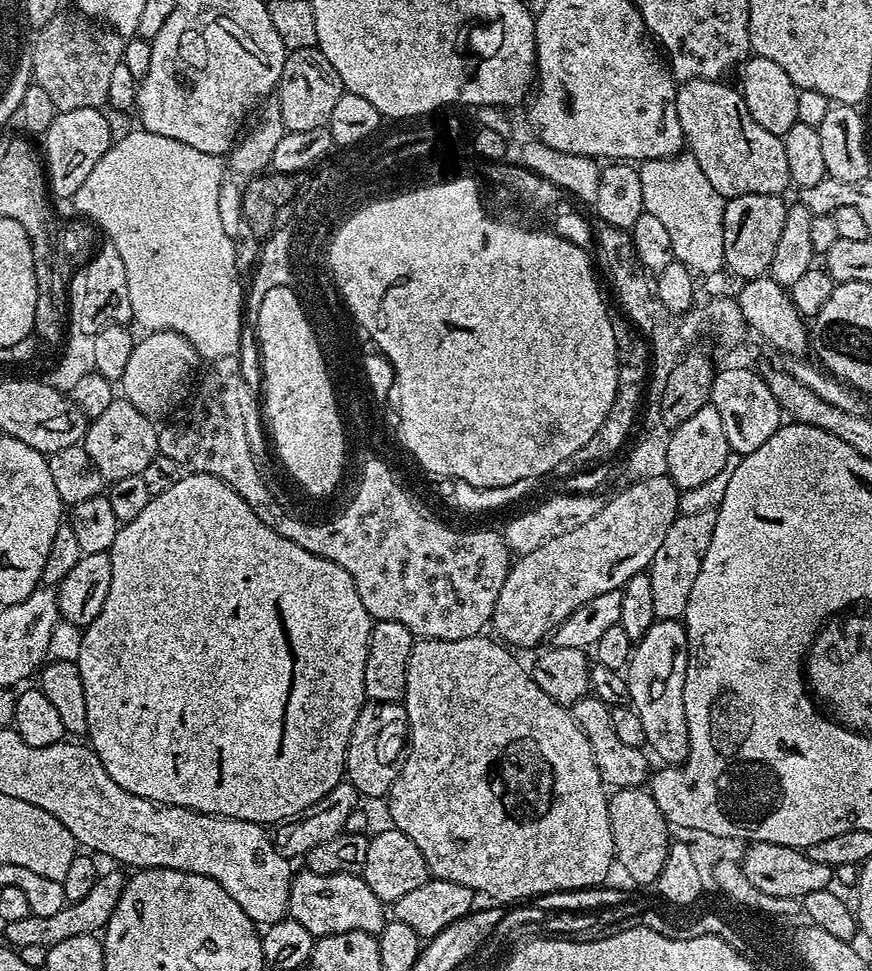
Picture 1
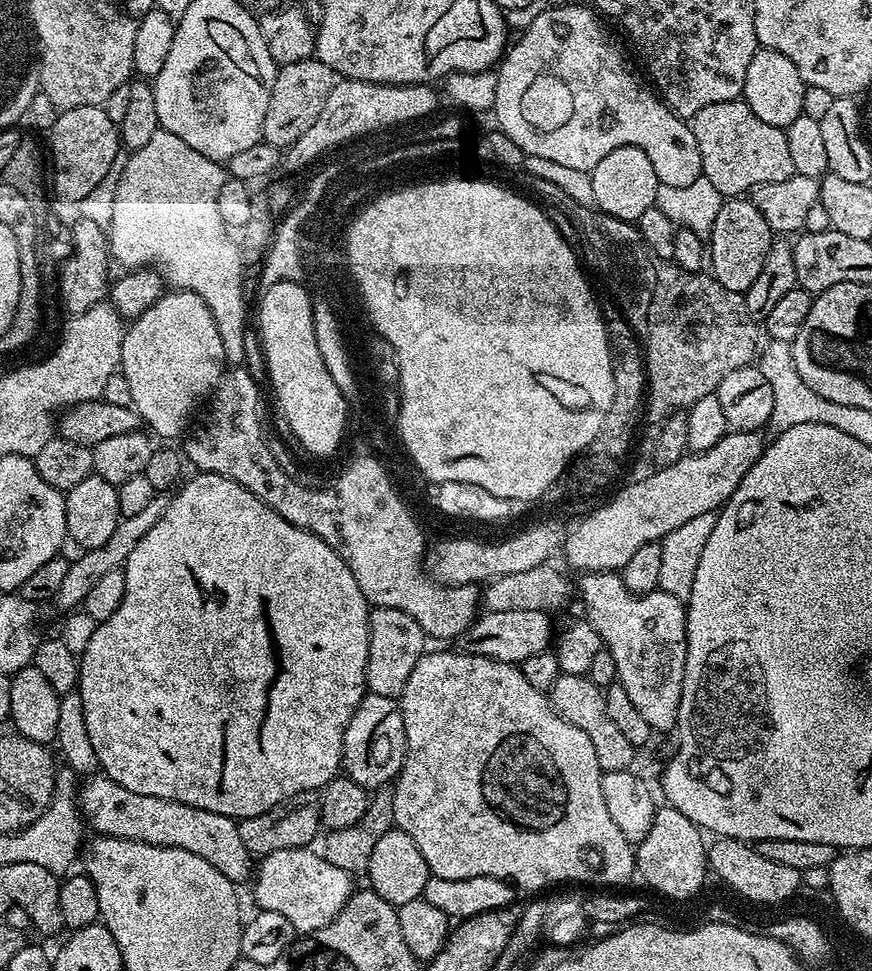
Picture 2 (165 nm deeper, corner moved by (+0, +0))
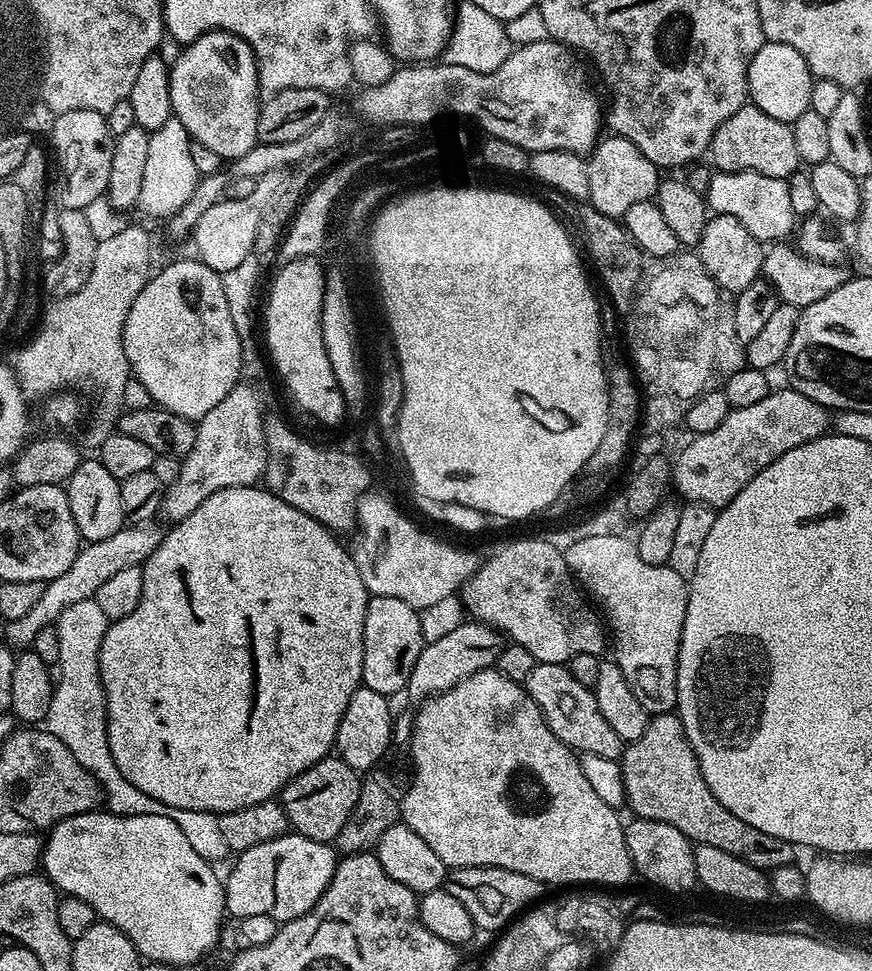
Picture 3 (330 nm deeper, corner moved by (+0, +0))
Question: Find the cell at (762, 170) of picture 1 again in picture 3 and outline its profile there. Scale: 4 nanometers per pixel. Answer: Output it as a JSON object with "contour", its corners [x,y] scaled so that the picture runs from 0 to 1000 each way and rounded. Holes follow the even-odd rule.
{"contour":[[[854,105],[823,134],[819,134],[819,142],[814,146],[811,160],[817,161],[815,172],[827,177],[850,177],[865,175],[869,179],[883,179],[883,183],[903,185],[919,172],[915,154],[911,147],[908,129],[892,126],[892,122],[883,122],[878,113],[869,113],[869,109]]]}

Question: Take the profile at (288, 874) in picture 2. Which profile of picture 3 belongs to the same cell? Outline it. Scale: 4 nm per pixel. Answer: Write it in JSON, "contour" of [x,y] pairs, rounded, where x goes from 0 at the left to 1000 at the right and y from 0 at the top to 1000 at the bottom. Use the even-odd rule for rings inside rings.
{"contour":[[[327,859],[310,867],[300,867],[296,871],[287,871],[287,875],[274,878],[269,883],[271,891],[266,894],[261,906],[256,907],[257,934],[263,944],[286,943],[287,941],[305,941],[319,950],[336,947],[351,941],[369,925],[378,904],[388,889],[388,877],[381,869],[360,867],[350,861]]]}

